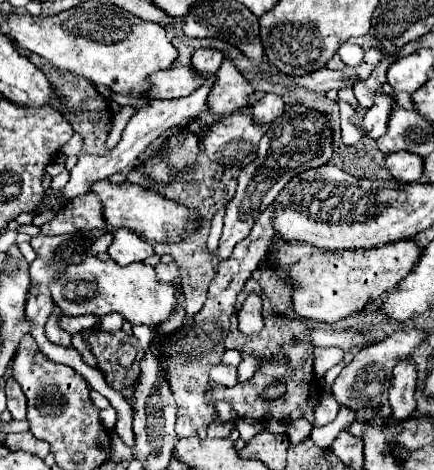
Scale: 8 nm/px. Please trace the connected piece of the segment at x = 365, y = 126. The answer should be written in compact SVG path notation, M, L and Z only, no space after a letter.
M384 89L380 91L380 95L376 95L372 109L368 109L368 113L364 115L364 119L358 123L358 127L368 133L368 137L378 139L386 133L386 123L388 123L388 115L392 109L392 97L390 93L386 93Z

